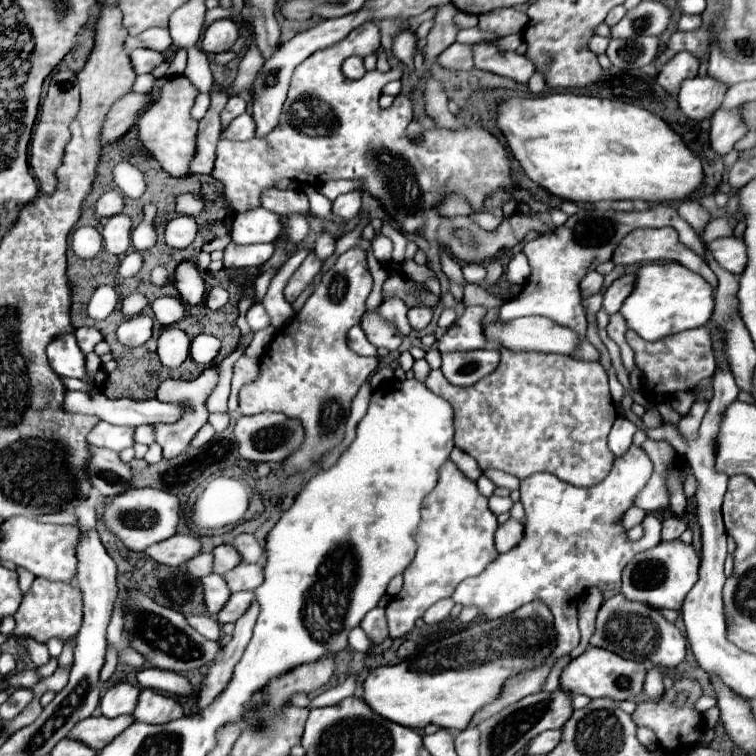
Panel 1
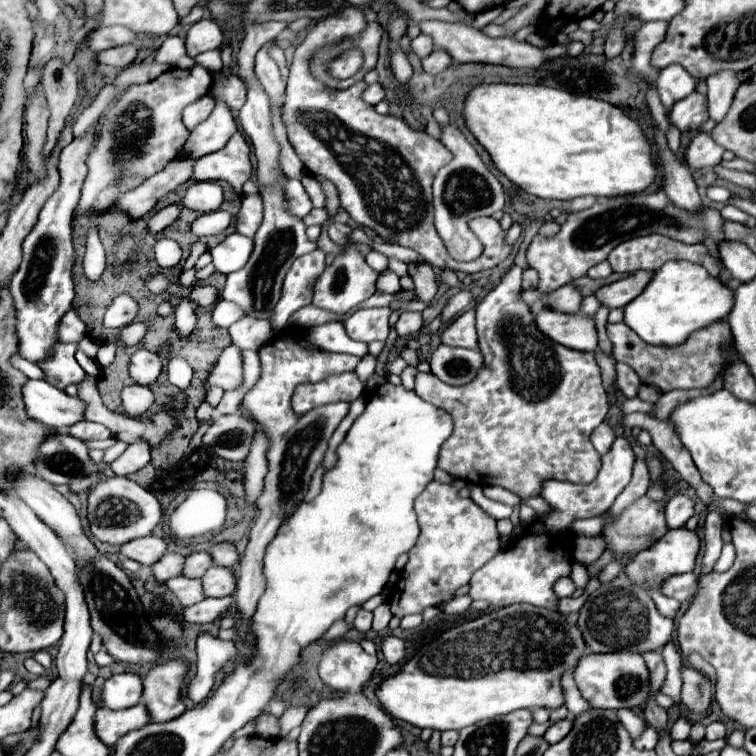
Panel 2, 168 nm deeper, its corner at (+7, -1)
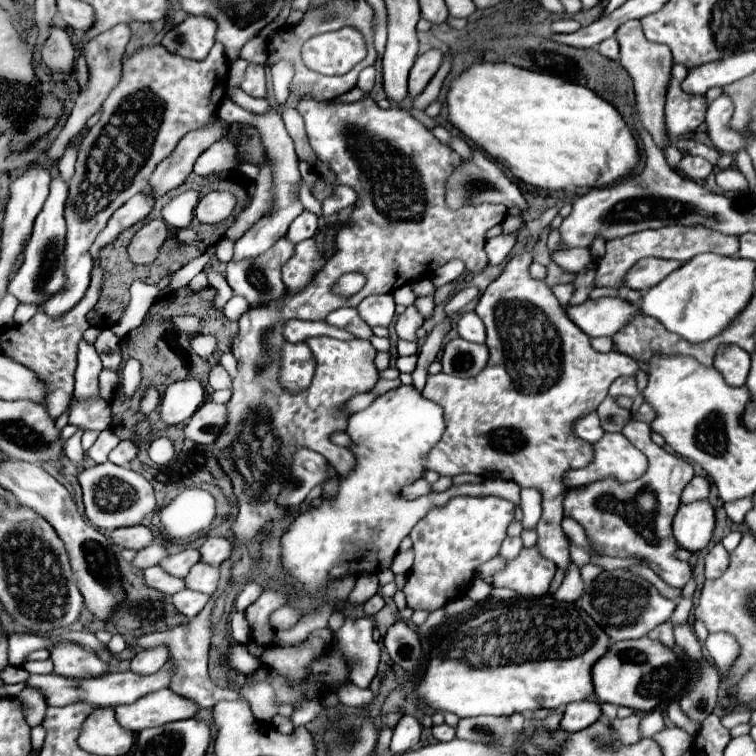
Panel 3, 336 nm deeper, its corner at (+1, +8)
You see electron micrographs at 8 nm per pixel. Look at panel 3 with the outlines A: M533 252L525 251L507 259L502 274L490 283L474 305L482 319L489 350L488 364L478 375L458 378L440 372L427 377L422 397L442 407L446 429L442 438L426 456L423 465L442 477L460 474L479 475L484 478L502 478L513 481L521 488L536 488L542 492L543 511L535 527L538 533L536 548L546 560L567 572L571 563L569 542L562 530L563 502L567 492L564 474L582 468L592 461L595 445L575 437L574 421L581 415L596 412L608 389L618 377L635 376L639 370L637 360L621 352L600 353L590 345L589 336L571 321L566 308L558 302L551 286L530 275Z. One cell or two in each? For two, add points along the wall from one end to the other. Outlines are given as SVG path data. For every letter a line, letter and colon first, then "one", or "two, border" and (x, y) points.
A: one

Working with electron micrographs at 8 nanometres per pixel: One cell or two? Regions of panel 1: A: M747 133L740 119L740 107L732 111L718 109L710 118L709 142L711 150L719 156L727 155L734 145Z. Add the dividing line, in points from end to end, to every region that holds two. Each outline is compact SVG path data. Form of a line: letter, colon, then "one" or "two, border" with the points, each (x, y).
A: one

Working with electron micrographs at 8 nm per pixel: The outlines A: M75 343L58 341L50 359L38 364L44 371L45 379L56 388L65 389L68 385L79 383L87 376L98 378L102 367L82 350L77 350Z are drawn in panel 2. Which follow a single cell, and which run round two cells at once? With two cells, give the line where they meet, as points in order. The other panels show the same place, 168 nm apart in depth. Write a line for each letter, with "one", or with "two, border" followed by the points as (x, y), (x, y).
A: two, border (77, 350), (73, 357), (87, 375)

